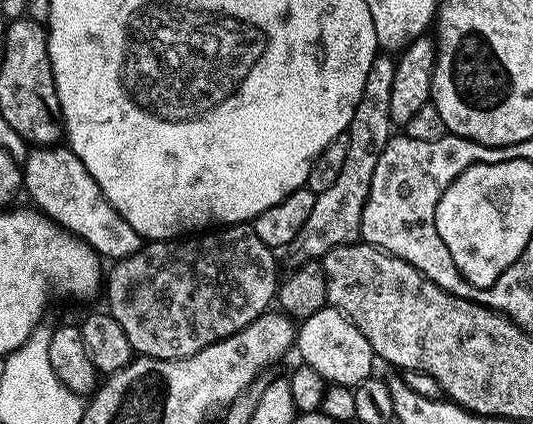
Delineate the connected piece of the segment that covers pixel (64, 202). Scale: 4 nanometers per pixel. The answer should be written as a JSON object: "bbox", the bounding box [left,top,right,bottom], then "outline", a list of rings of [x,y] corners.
{"bbox":[21,144,144,258],"outline":[[[58,144],[32,148],[21,161],[21,168],[23,189],[31,196],[30,204],[38,212],[50,217],[60,228],[80,237],[100,258],[128,257],[143,248],[144,238],[133,231],[125,219],[121,219],[113,203],[109,203],[101,187],[97,187],[93,175],[85,171],[85,163],[77,159],[70,147]]]}

